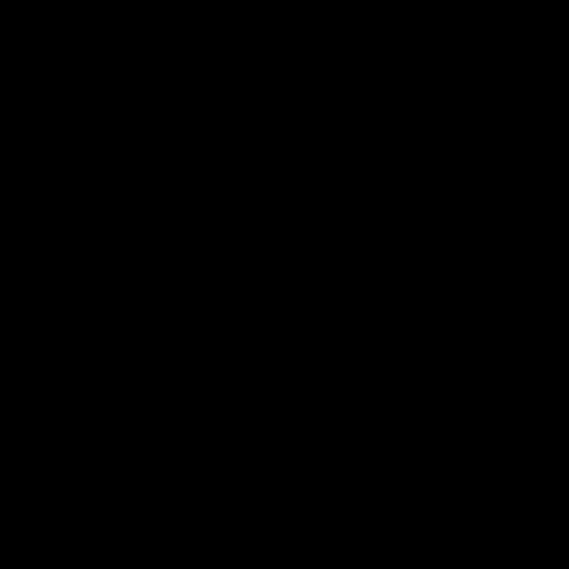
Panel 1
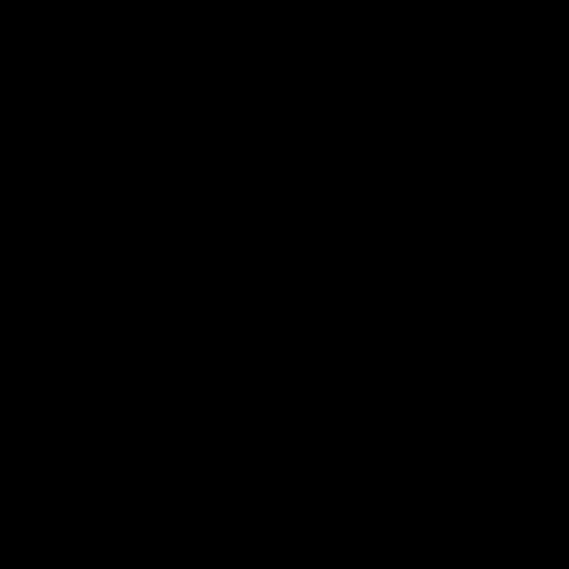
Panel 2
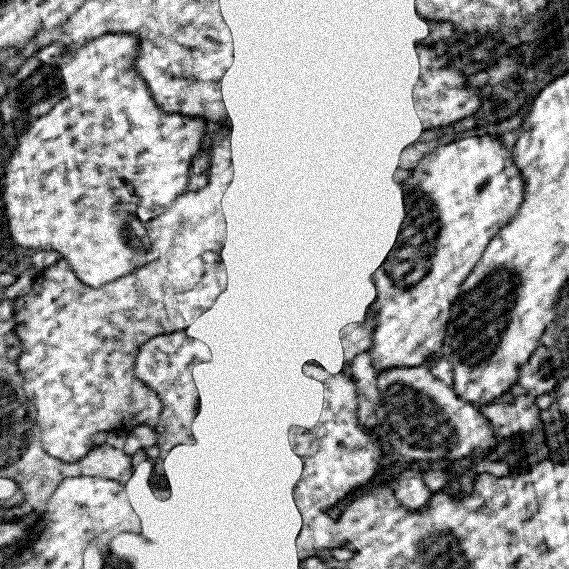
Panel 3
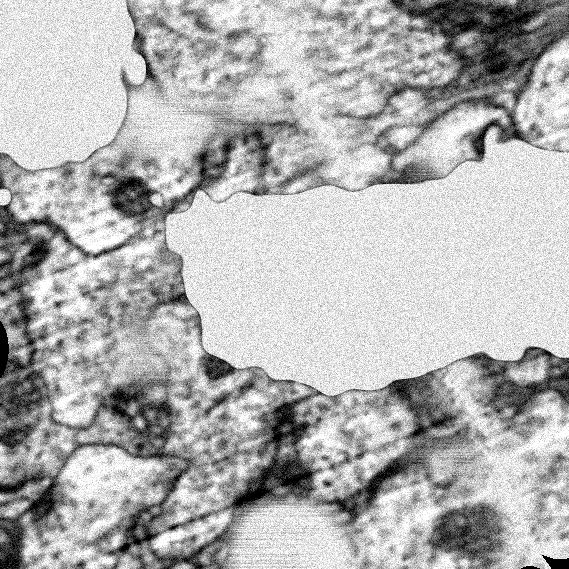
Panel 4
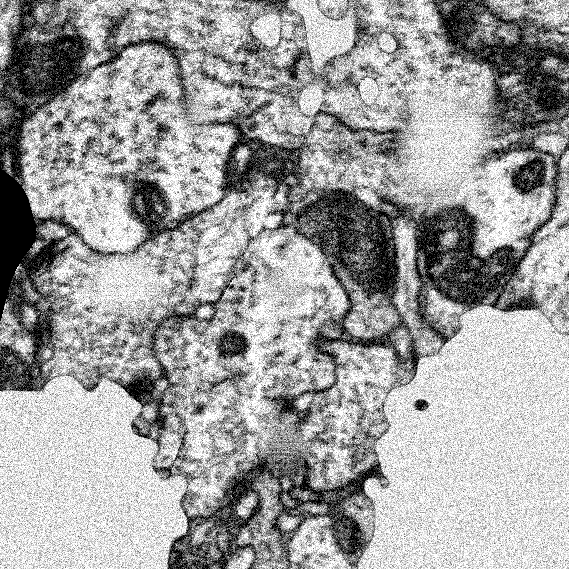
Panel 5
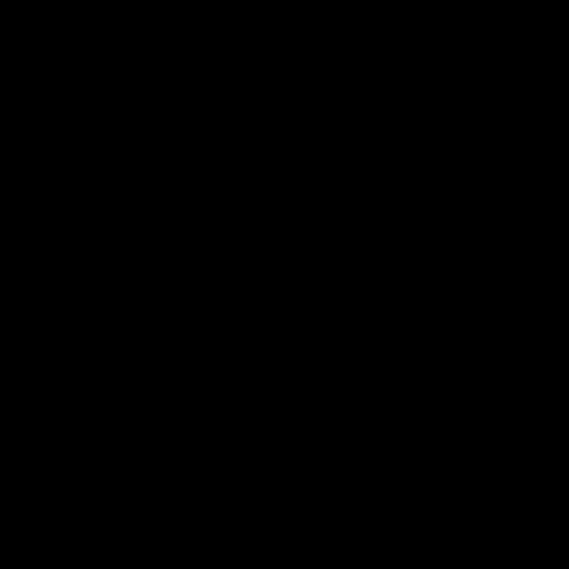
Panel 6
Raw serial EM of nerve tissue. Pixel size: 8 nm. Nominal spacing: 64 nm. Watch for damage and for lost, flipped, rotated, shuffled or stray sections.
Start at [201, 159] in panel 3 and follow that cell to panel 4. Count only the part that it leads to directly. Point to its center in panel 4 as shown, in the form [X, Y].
[214, 158]

